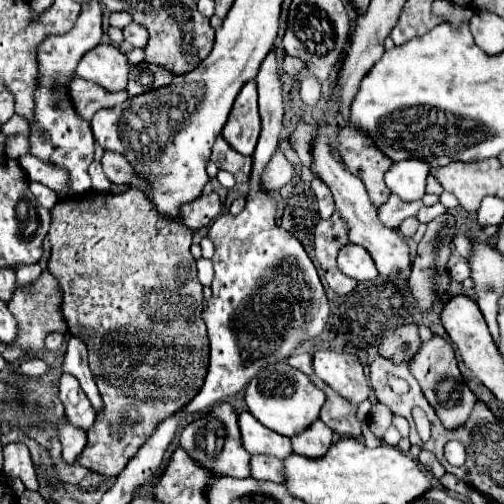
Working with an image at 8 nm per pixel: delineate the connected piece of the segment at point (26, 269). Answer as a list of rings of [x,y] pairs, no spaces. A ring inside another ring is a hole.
[[[38,263],[33,265],[21,265],[19,269],[17,269],[17,285],[19,285],[19,289],[25,289],[25,287],[33,285],[41,272],[41,266]]]

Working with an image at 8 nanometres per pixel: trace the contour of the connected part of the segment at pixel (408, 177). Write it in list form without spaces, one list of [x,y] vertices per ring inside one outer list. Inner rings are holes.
[[[407,159],[393,163],[385,173],[385,183],[391,193],[395,193],[401,201],[417,201],[425,195],[425,181],[429,175],[429,165],[417,159]]]

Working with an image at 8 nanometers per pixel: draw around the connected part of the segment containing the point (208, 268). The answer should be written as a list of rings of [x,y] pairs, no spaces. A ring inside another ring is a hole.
[[[199,259],[199,261],[197,261],[197,277],[199,277],[201,285],[211,285],[213,265],[211,265],[209,259]]]

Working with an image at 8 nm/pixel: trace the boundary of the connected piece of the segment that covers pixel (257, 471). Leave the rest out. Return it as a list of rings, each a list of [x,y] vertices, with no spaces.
[[[255,455],[251,457],[251,477],[273,481],[273,483],[285,483],[283,461],[269,455]]]

